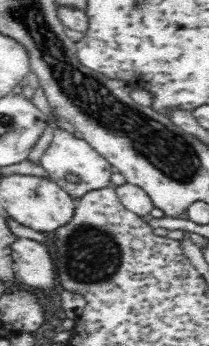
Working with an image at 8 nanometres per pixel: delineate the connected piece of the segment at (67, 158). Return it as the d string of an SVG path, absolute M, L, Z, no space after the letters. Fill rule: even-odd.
M55 126L52 143L41 156L39 163L51 180L54 180L76 202L86 192L111 185L111 176L115 171L107 159L104 159L85 139L76 138L73 133ZM70 174L78 177L80 182L67 181L66 175Z

